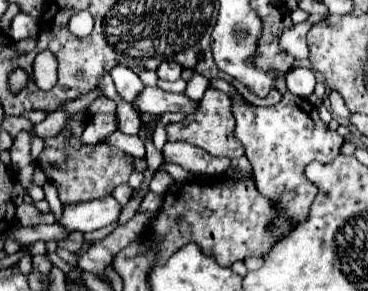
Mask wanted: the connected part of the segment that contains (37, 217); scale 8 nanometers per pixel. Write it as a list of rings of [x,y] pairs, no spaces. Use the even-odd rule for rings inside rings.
[[[20,204],[18,206],[18,222],[24,226],[38,226],[38,224],[54,224],[54,214],[42,214],[34,204]]]

